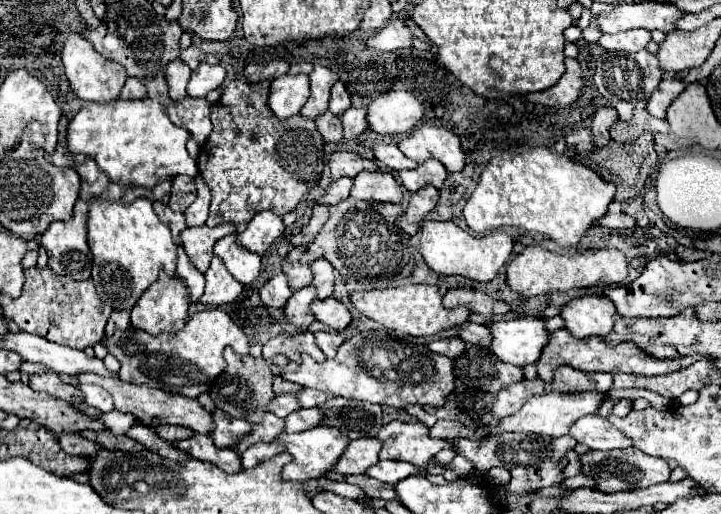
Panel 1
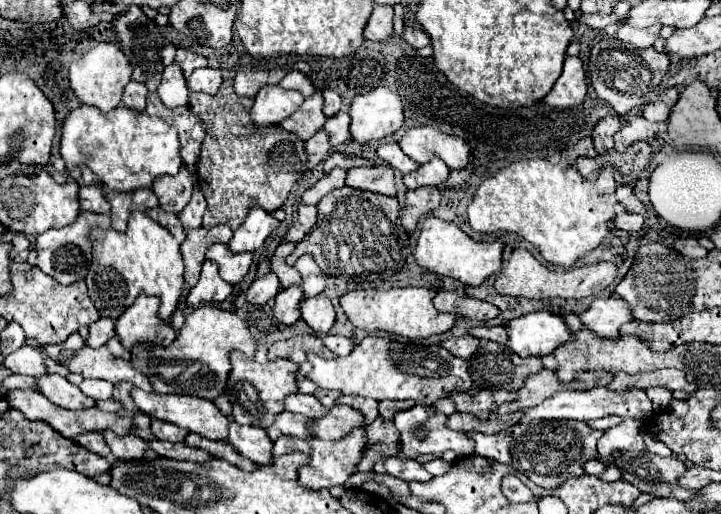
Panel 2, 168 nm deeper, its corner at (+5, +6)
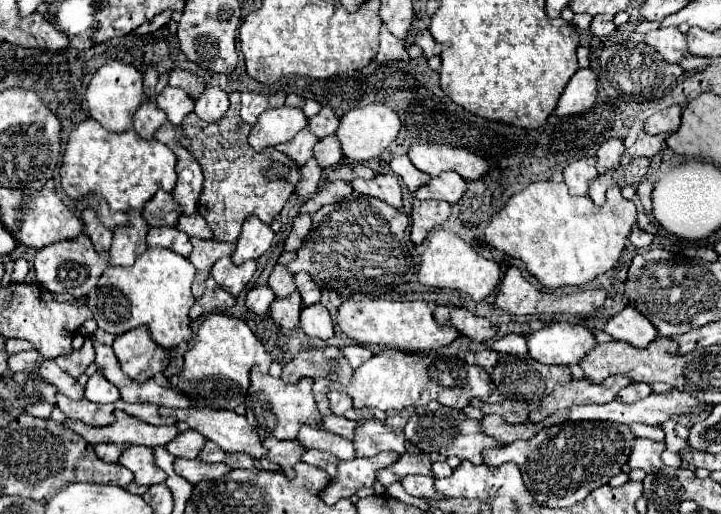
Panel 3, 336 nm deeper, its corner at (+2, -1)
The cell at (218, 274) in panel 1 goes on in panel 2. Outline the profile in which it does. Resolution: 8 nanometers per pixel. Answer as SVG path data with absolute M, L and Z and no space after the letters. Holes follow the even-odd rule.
M205 262L203 270L201 270L201 278L199 278L197 286L191 288L185 302L187 302L187 306L193 306L193 308L197 308L201 304L217 304L217 302L223 302L231 294L231 290L233 290L233 286L227 284L225 280L221 280L221 276L217 274L217 264Z

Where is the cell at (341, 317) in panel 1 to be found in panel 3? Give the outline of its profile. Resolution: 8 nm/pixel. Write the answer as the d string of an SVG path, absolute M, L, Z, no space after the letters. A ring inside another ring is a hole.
M320 303L302 309L302 313L300 313L300 329L308 337L318 337L318 339L330 339L334 335L334 323L330 319L330 313Z

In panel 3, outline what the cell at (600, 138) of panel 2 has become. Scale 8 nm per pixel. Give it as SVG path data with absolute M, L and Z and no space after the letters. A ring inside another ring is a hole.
M618 137L606 139L606 141L600 145L598 153L596 153L596 157L598 157L598 163L596 163L598 173L606 173L606 171L616 169L616 167L620 165L620 155L622 155L622 153L624 153L624 143L622 143L622 139L618 139Z

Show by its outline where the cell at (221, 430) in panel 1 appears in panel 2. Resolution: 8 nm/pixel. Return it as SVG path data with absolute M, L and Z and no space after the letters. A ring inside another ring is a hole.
M231 422L229 426L229 444L245 458L257 464L273 462L273 442L265 430L255 426L239 426Z

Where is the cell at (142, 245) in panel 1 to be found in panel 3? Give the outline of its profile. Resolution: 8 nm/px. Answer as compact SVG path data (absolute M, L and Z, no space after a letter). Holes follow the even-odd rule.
M148 247L144 253L136 257L136 263L130 267L112 267L108 265L104 273L100 275L100 281L92 293L88 293L88 307L98 323L100 329L104 329L110 335L120 335L124 331L134 329L136 325L146 325L152 333L152 339L166 347L178 347L184 341L190 341L192 331L190 331L190 317L188 309L194 305L194 295L190 293L190 285L194 279L194 265L186 259L180 257L178 253L172 253L172 249L160 249L160 247Z

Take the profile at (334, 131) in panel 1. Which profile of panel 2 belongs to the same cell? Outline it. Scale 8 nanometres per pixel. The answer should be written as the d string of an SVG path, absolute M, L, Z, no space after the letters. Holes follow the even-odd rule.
M323 130L317 132L309 142L305 142L305 152L307 152L307 168L313 170L317 164L321 164L327 154L329 154L331 146L329 146L329 138L325 138Z

